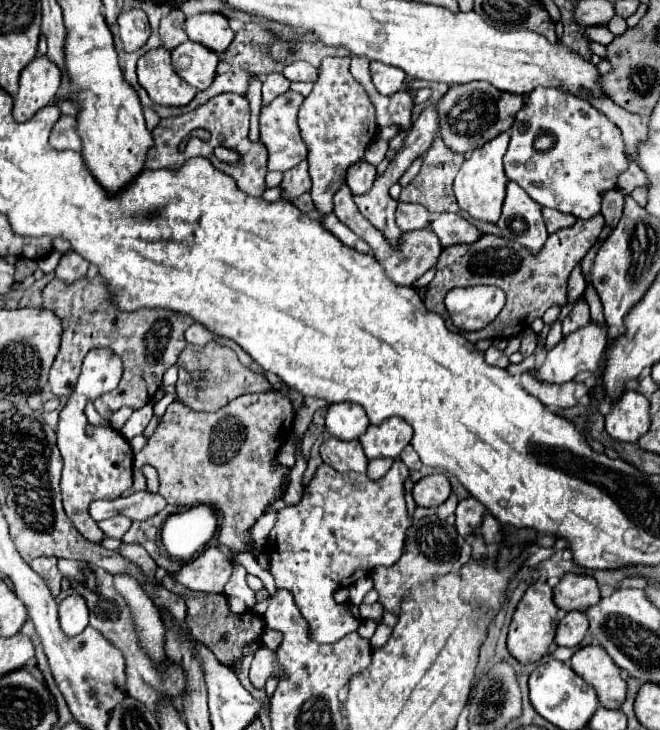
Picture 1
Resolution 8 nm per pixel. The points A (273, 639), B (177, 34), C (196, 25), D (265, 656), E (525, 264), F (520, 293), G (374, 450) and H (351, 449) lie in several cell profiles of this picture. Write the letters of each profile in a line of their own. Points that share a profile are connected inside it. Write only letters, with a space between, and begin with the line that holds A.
A
B
C
D
E F
G
H

